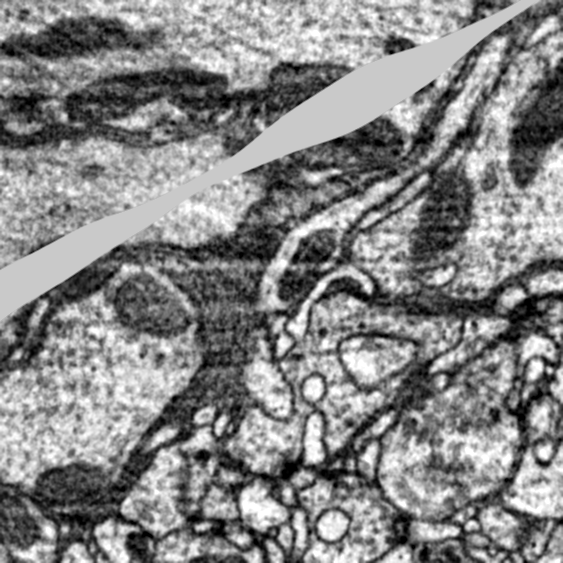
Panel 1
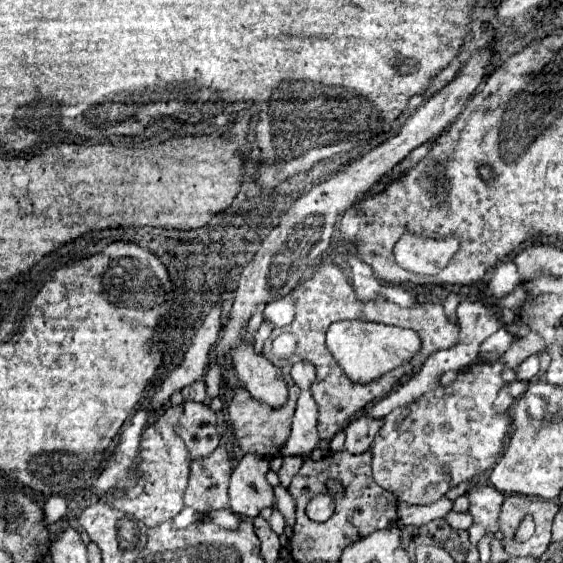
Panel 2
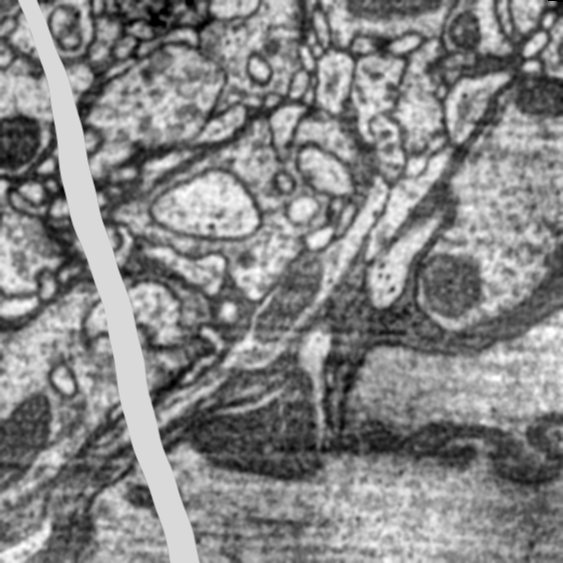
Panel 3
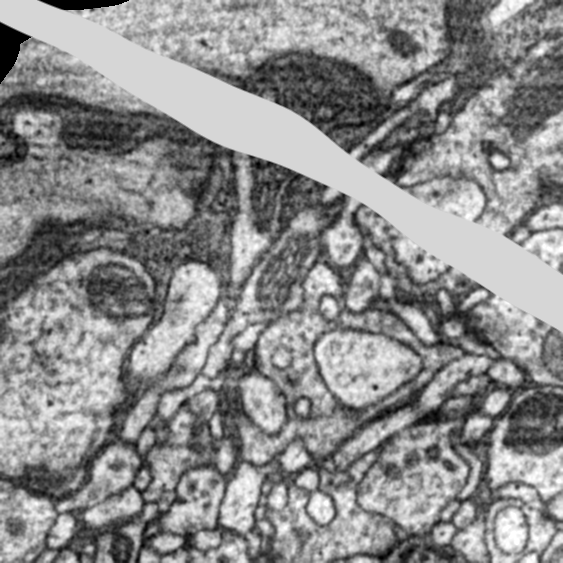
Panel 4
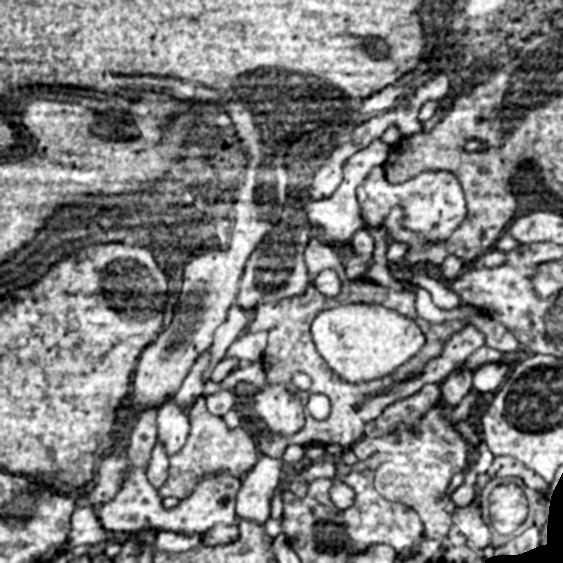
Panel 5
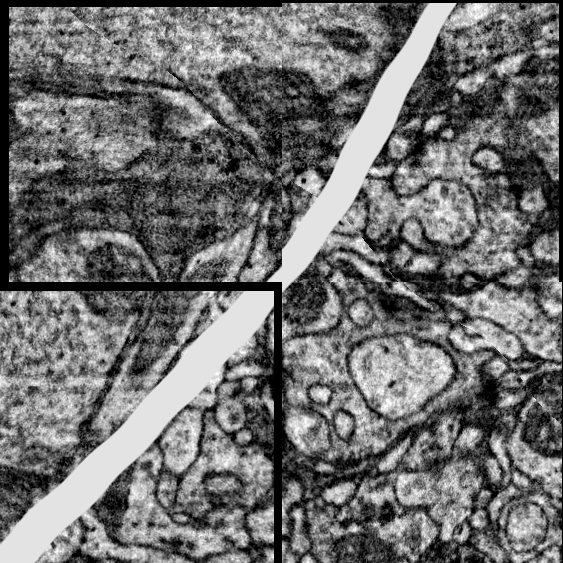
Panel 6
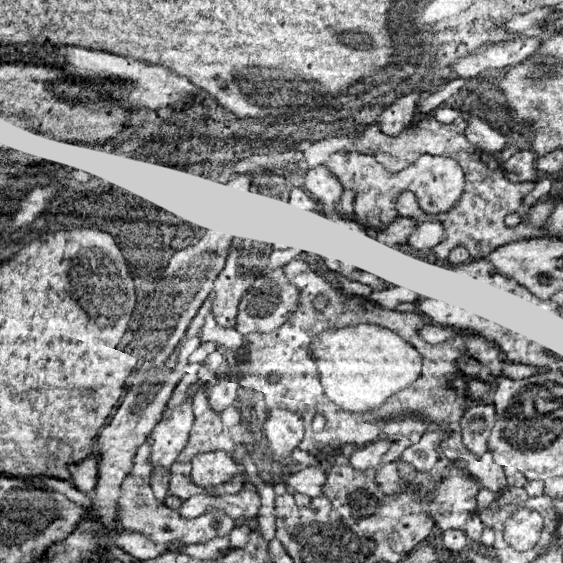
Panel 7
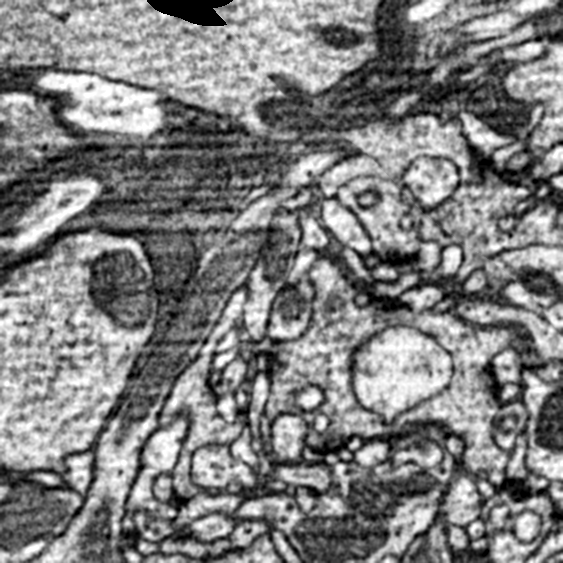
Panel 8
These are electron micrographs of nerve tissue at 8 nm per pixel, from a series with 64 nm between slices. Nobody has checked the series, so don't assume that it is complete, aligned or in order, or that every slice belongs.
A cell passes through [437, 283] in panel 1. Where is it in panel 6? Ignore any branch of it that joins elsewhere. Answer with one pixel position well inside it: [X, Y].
[447, 211]

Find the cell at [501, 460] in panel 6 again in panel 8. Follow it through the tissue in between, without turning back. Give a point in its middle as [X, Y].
[511, 421]

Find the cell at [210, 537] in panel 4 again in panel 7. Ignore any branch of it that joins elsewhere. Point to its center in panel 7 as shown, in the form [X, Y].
[218, 546]

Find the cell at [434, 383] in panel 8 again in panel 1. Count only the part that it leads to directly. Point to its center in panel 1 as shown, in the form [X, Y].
[370, 360]

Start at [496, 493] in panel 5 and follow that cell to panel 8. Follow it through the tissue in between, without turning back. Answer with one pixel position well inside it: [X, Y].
[528, 526]

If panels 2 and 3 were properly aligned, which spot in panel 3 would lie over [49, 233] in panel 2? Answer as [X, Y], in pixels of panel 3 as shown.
[518, 339]

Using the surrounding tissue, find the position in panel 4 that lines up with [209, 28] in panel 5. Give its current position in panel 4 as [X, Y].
[231, 14]

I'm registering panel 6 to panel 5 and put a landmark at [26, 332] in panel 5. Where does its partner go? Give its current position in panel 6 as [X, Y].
[9, 330]

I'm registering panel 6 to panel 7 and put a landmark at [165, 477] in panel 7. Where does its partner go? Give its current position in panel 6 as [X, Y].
[174, 492]

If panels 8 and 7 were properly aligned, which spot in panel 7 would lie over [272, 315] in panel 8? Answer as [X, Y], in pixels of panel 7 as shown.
[243, 314]

